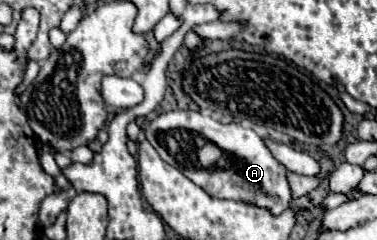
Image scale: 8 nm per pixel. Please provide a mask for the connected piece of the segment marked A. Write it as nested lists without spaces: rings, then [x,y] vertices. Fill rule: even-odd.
[[[171,110],[171,112],[161,112],[157,118],[145,124],[143,128],[147,142],[161,154],[161,158],[181,170],[187,178],[191,178],[197,186],[201,186],[207,194],[213,198],[229,198],[229,200],[243,200],[251,202],[261,208],[269,208],[273,214],[281,214],[285,208],[293,204],[295,210],[309,208],[311,202],[307,196],[293,200],[291,198],[291,188],[287,184],[287,168],[273,158],[265,142],[251,130],[245,128],[237,122],[231,124],[221,124],[215,118],[201,114],[201,112],[185,112],[185,110]],[[197,140],[203,142],[199,148],[207,142],[213,142],[225,152],[225,166],[213,166],[213,168],[203,168],[197,160]],[[237,158],[237,160],[235,160]],[[231,164],[231,166],[229,166]]]

